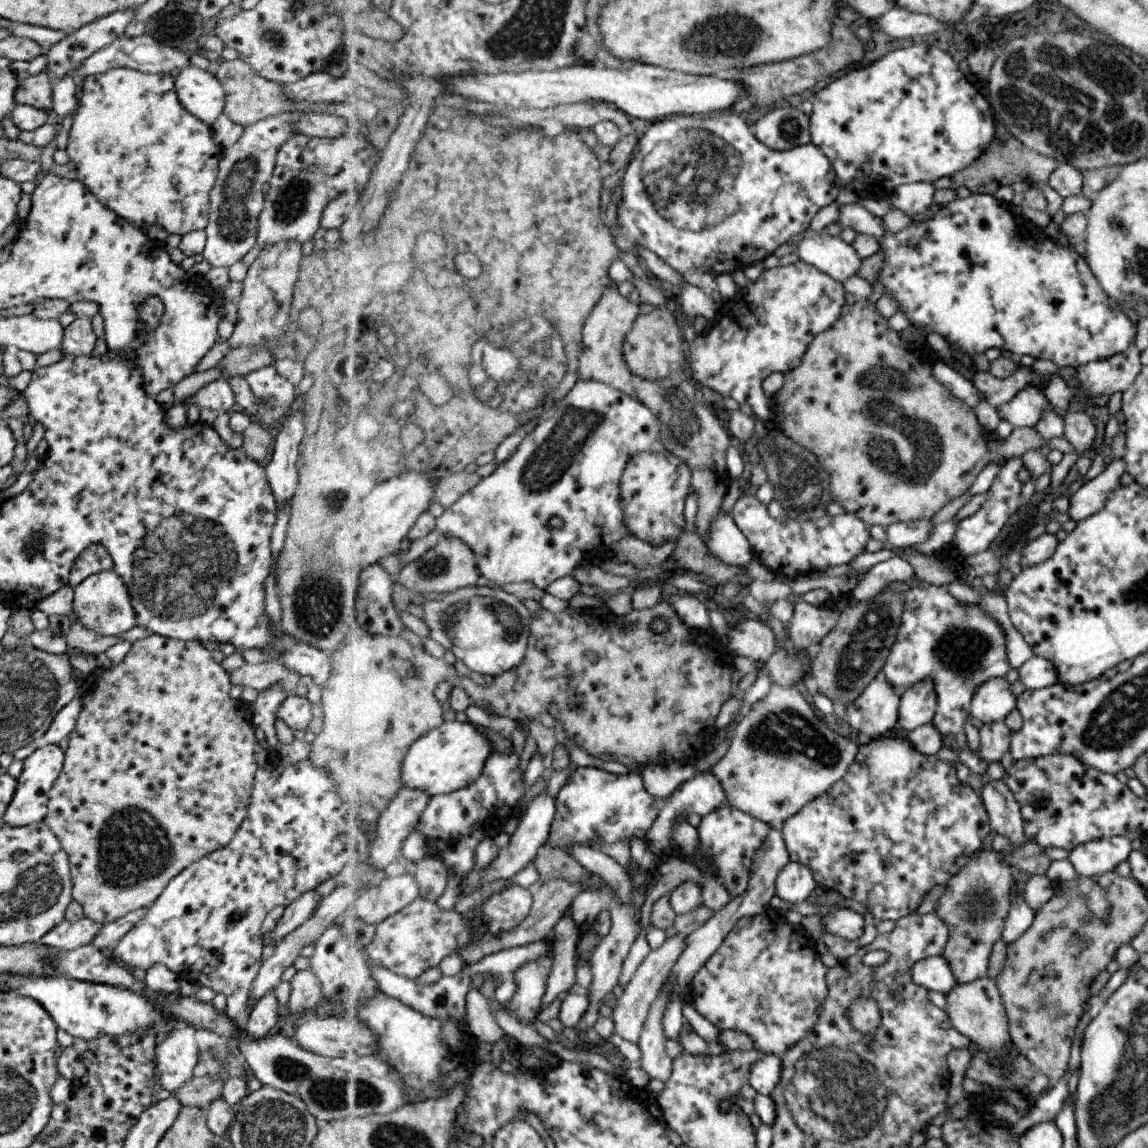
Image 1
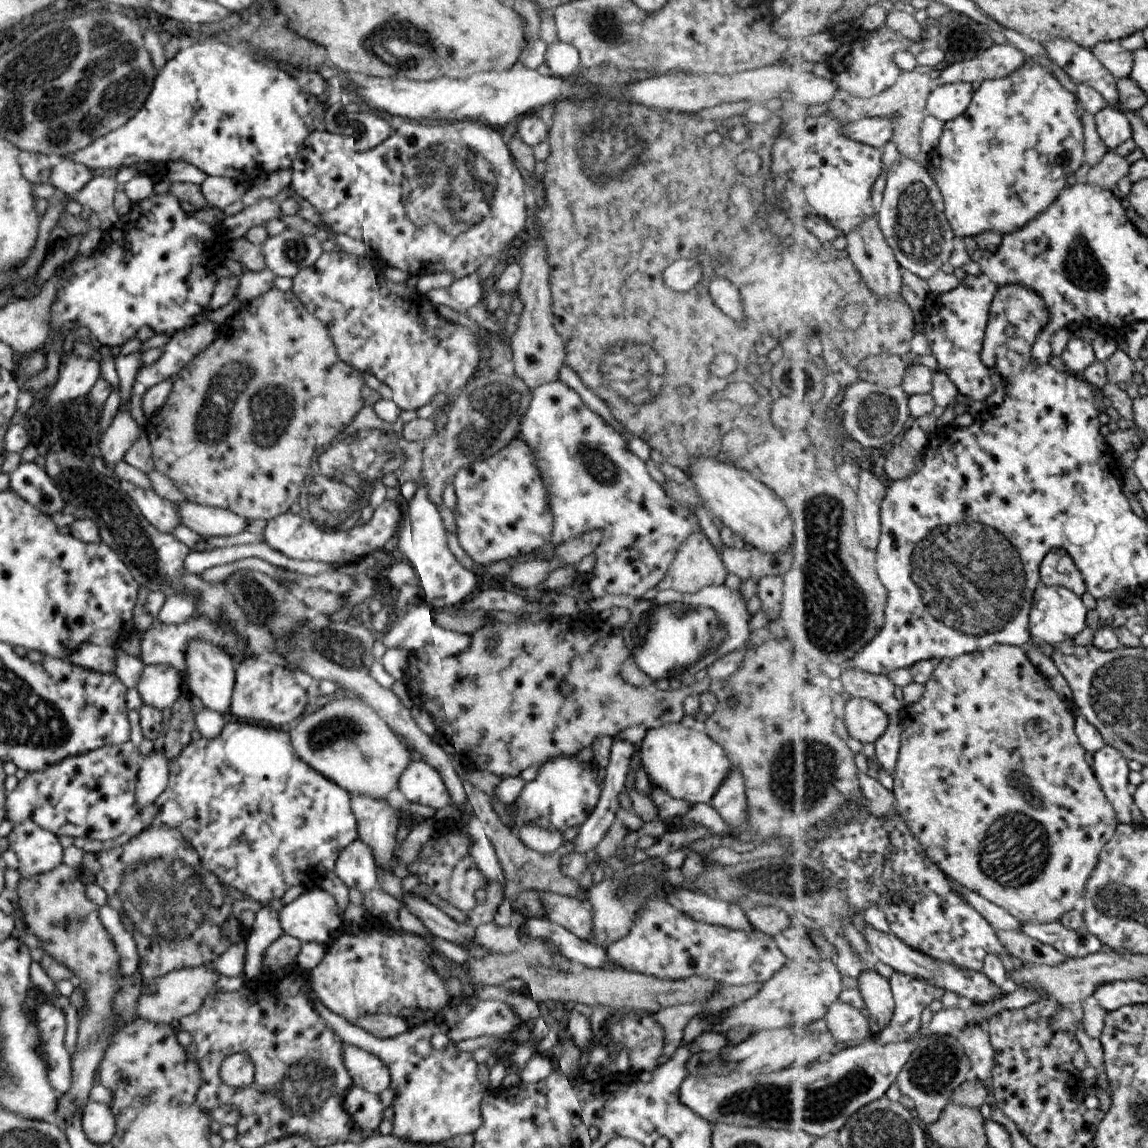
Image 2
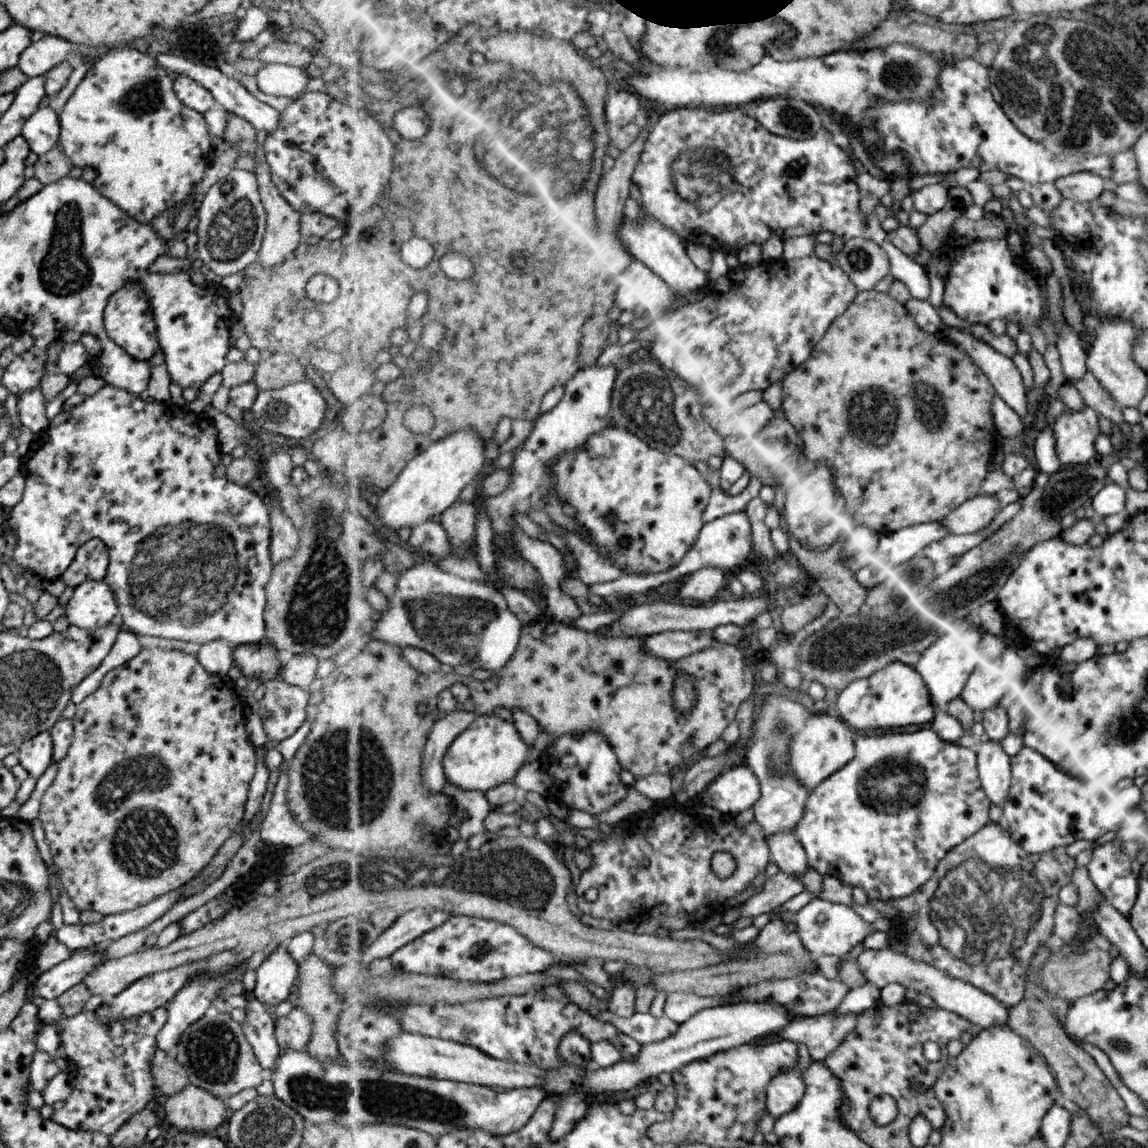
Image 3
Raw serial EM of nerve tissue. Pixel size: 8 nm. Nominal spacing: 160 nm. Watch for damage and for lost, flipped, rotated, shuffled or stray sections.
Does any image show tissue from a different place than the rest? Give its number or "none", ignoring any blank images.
none

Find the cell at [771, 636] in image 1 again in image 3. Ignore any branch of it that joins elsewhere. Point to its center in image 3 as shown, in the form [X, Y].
[674, 646]

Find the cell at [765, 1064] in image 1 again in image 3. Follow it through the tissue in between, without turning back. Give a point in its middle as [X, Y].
[786, 1092]

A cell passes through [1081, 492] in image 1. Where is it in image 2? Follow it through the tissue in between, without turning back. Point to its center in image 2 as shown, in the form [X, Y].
[29, 482]

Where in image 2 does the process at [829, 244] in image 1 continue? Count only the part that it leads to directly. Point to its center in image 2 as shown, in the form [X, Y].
[283, 255]

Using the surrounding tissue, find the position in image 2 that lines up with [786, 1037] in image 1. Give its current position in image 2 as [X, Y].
[359, 1029]

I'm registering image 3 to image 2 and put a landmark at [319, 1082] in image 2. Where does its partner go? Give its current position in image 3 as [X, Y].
[829, 1093]

